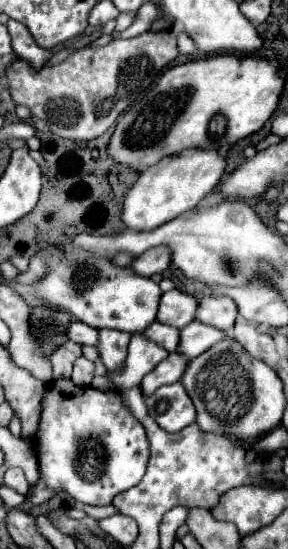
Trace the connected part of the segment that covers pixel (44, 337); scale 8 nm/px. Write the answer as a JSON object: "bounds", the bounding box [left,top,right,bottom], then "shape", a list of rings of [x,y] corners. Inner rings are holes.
{"bounds":[30,305,72,357],"shape":[[[36,305],[30,309],[30,335],[34,337],[36,347],[44,357],[50,357],[60,345],[68,341],[68,327],[72,317],[58,307]]]}

